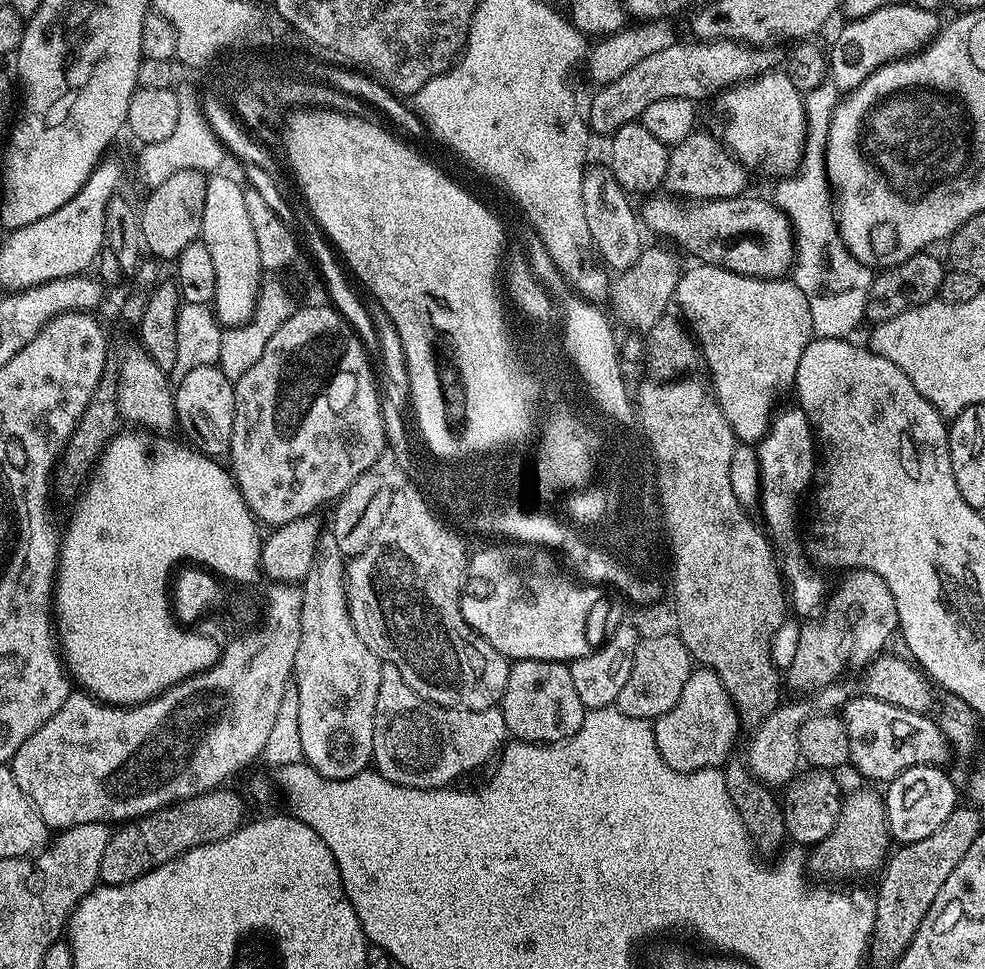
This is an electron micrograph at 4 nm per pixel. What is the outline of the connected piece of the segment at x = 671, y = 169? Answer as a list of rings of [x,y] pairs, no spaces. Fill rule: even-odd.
[[[693,131],[692,135],[669,151],[663,187],[677,198],[701,202],[741,195],[747,189],[744,187],[748,184],[749,169],[741,164],[717,137],[715,140],[700,131]]]

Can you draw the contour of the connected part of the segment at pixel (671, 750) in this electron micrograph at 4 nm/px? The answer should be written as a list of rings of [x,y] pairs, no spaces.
[[[697,667],[682,686],[682,698],[666,714],[657,716],[652,733],[658,754],[666,766],[679,772],[697,772],[707,768],[720,768],[733,755],[732,743],[736,731],[741,731],[740,717],[732,707],[728,691],[722,686],[718,674],[709,668]]]

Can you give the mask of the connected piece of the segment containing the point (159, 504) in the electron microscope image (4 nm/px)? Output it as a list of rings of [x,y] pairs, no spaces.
[[[128,430],[132,432],[117,431],[112,441],[104,447],[100,453],[87,484],[83,485],[78,499],[75,501],[76,513],[72,521],[63,531],[60,541],[60,562],[56,566],[56,583],[54,585],[54,623],[60,642],[60,651],[63,655],[69,677],[83,691],[97,700],[113,706],[131,706],[144,704],[147,700],[153,700],[160,696],[170,686],[182,682],[186,678],[196,676],[199,672],[213,668],[220,660],[221,645],[215,640],[205,636],[184,636],[184,632],[176,632],[172,624],[168,624],[168,616],[164,616],[164,572],[168,572],[168,564],[176,560],[176,556],[196,556],[196,560],[208,560],[208,564],[220,568],[220,572],[228,572],[228,576],[240,576],[240,584],[248,586],[255,576],[261,575],[260,549],[262,533],[260,534],[258,521],[252,515],[252,511],[244,504],[244,499],[232,479],[231,471],[224,468],[219,459],[206,456],[202,452],[187,443],[175,444],[172,438],[160,438],[152,448],[153,437],[140,430]]]

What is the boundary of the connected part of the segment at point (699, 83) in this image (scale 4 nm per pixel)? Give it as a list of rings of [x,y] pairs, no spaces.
[[[710,40],[707,42],[677,42],[666,46],[666,50],[658,50],[658,54],[650,54],[638,62],[631,70],[626,70],[618,82],[597,87],[596,97],[586,104],[586,119],[589,129],[604,138],[611,137],[622,126],[639,121],[641,114],[654,102],[662,102],[662,98],[686,98],[693,102],[701,102],[707,96],[715,97],[732,87],[742,84],[765,72],[771,72],[781,63],[782,56],[772,46],[753,46],[738,44],[735,40]]]

